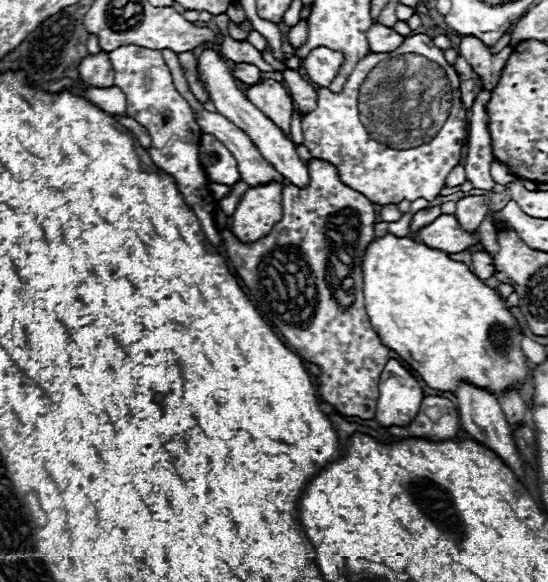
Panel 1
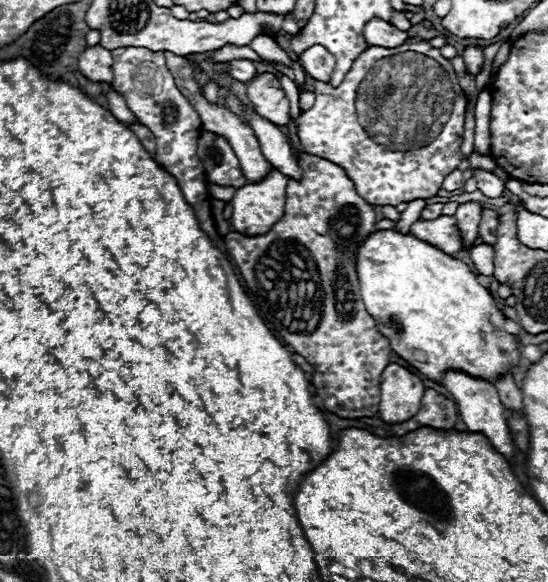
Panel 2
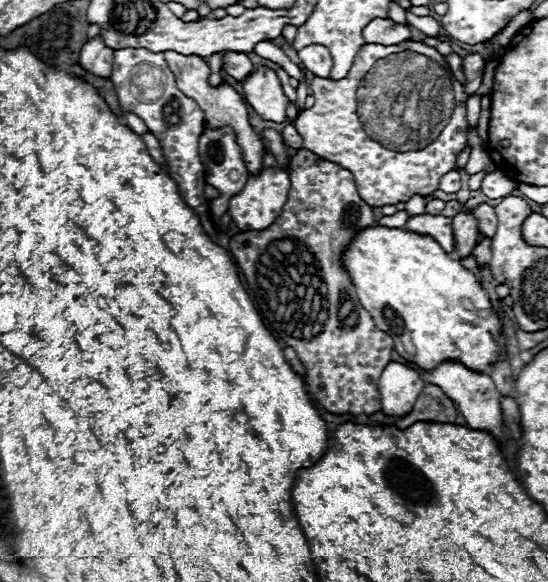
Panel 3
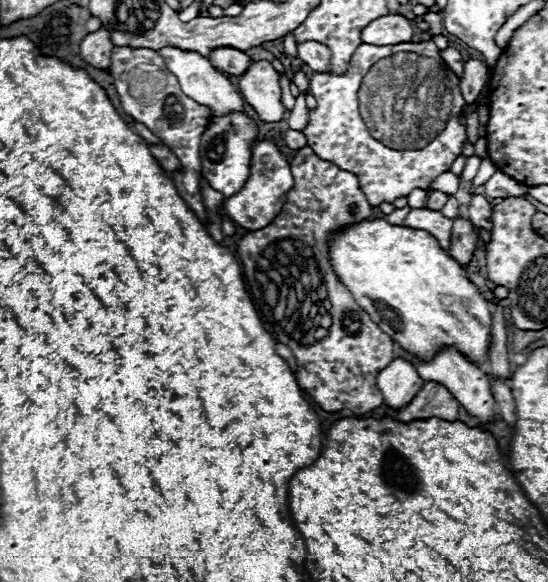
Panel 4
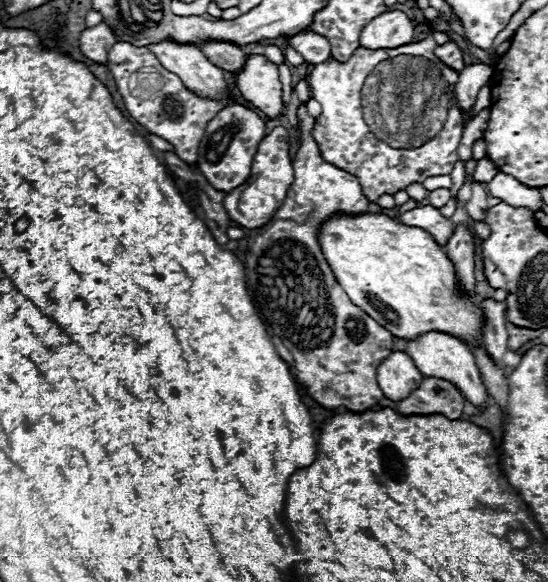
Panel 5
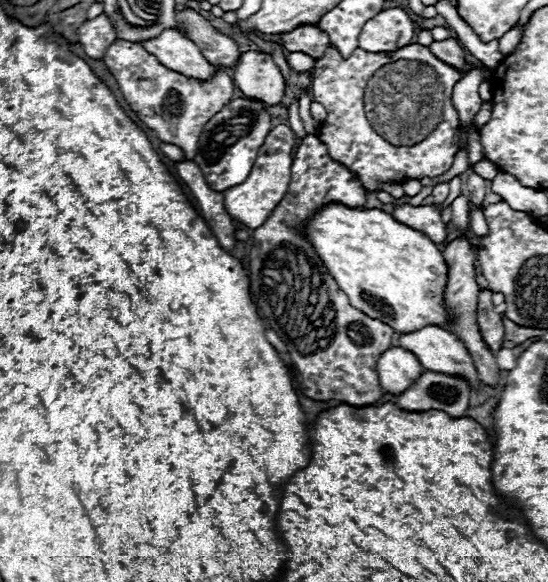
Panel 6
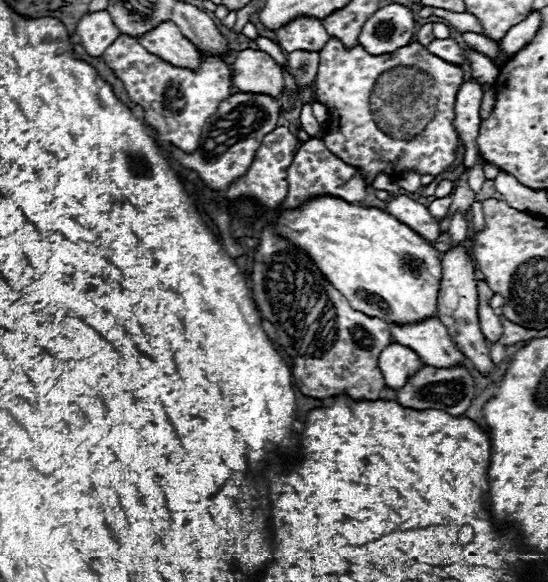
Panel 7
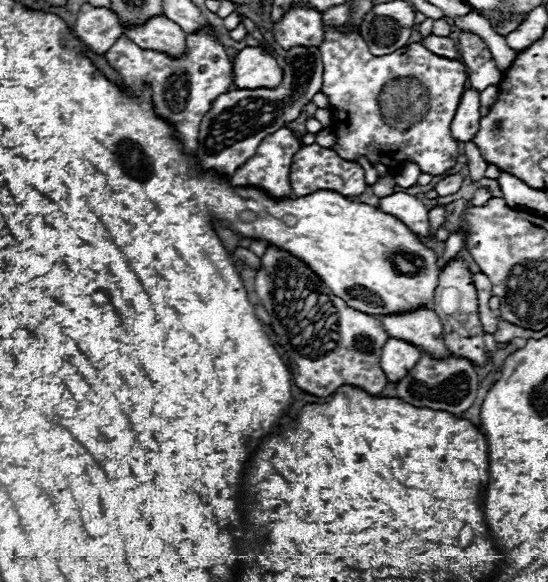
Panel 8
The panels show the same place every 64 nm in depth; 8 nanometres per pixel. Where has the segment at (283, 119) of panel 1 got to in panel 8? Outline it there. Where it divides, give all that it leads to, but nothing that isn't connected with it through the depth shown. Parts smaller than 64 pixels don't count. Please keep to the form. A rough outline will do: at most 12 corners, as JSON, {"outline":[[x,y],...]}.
{"outline":[[260,46],[234,60],[238,88],[276,88],[282,70]]}

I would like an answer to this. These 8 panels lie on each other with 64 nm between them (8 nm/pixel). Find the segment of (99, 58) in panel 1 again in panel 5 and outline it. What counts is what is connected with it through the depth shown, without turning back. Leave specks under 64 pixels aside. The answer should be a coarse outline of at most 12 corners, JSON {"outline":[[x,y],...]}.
{"outline":[[106,22],[82,30],[80,50],[106,64],[116,36]]}

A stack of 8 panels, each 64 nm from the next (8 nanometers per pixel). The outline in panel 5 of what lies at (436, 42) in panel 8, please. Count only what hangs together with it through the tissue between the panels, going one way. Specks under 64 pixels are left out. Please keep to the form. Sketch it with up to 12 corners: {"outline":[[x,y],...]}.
{"outline":[[456,42],[434,48],[434,54],[450,68],[464,68],[462,50]]}

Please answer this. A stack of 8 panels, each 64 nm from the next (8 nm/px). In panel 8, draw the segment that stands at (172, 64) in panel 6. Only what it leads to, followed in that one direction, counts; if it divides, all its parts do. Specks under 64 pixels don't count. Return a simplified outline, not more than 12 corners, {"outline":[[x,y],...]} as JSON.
{"outline":[[166,16],[122,32],[142,48],[162,48],[170,56],[186,48],[182,28]]}

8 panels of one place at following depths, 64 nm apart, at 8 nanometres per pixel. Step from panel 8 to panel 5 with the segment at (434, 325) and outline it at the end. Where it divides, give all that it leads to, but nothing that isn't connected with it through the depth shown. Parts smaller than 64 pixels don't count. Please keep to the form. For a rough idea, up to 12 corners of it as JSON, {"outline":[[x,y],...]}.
{"outline":[[430,330],[406,350],[424,376],[454,380],[484,402],[474,356],[456,336]]}

